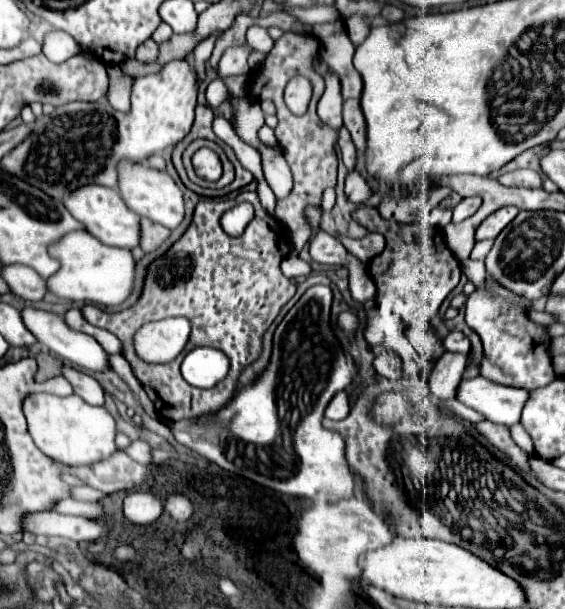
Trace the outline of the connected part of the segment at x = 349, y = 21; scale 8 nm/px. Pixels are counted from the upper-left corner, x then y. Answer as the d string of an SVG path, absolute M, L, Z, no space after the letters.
M362 16L346 18L346 30L348 30L350 40L354 42L354 46L358 46L368 36L368 26L366 26L366 22L364 22Z

